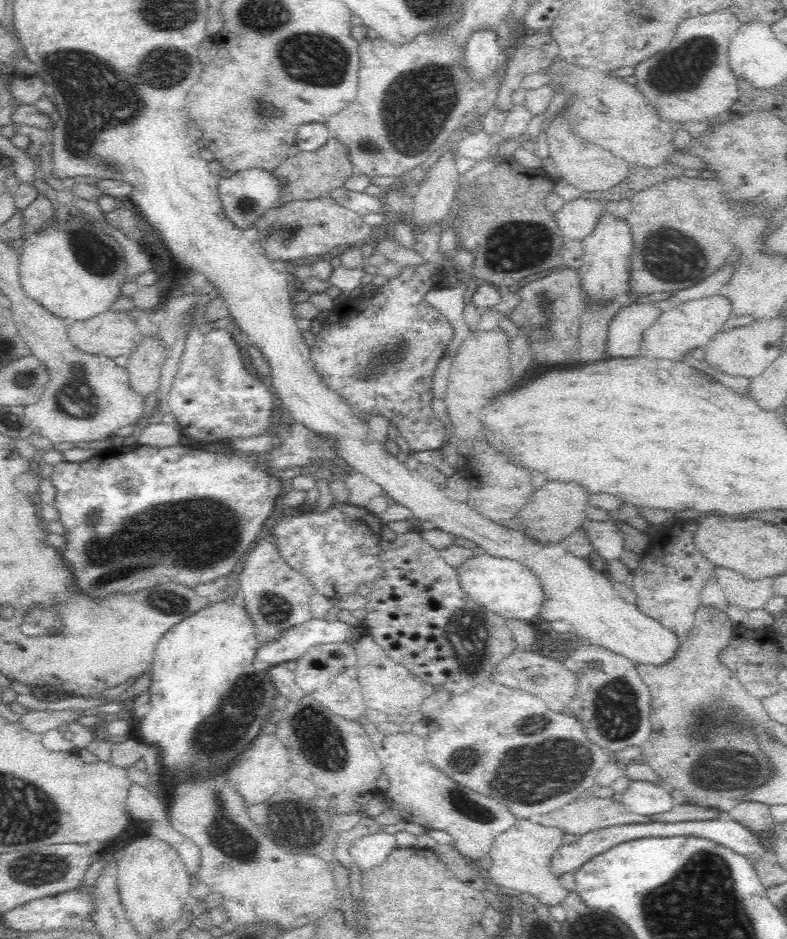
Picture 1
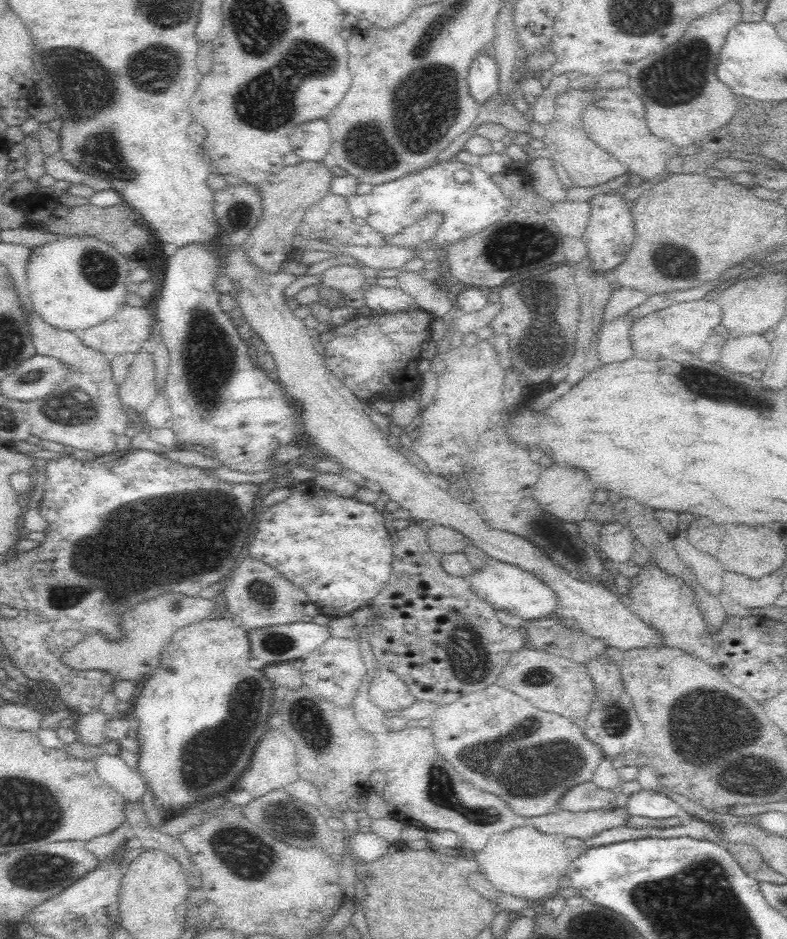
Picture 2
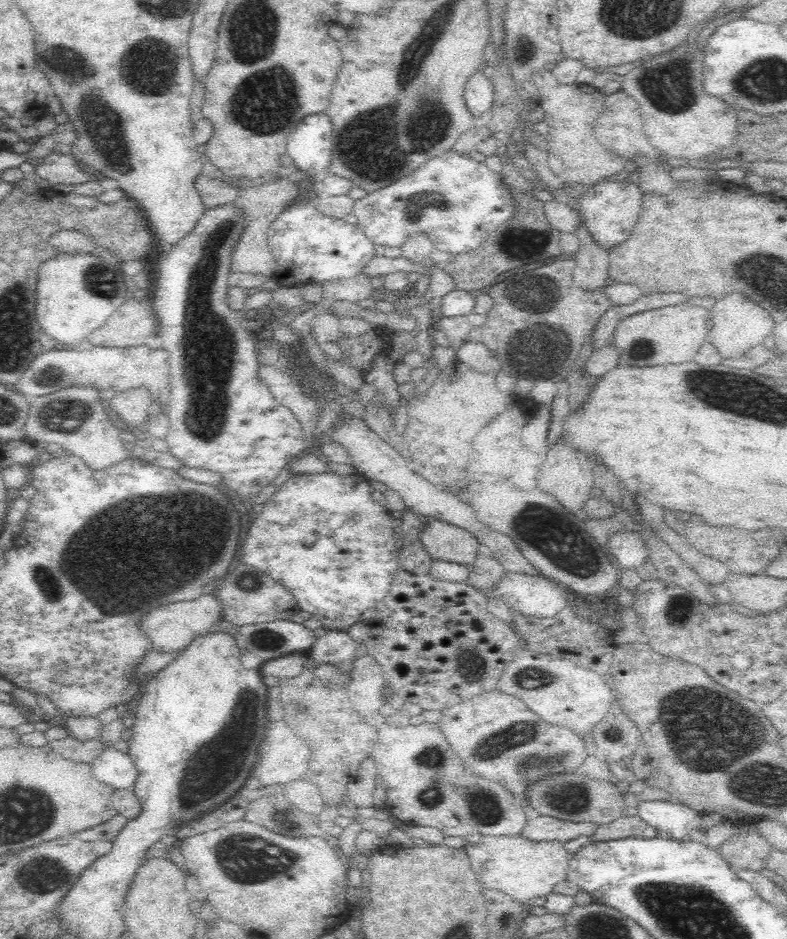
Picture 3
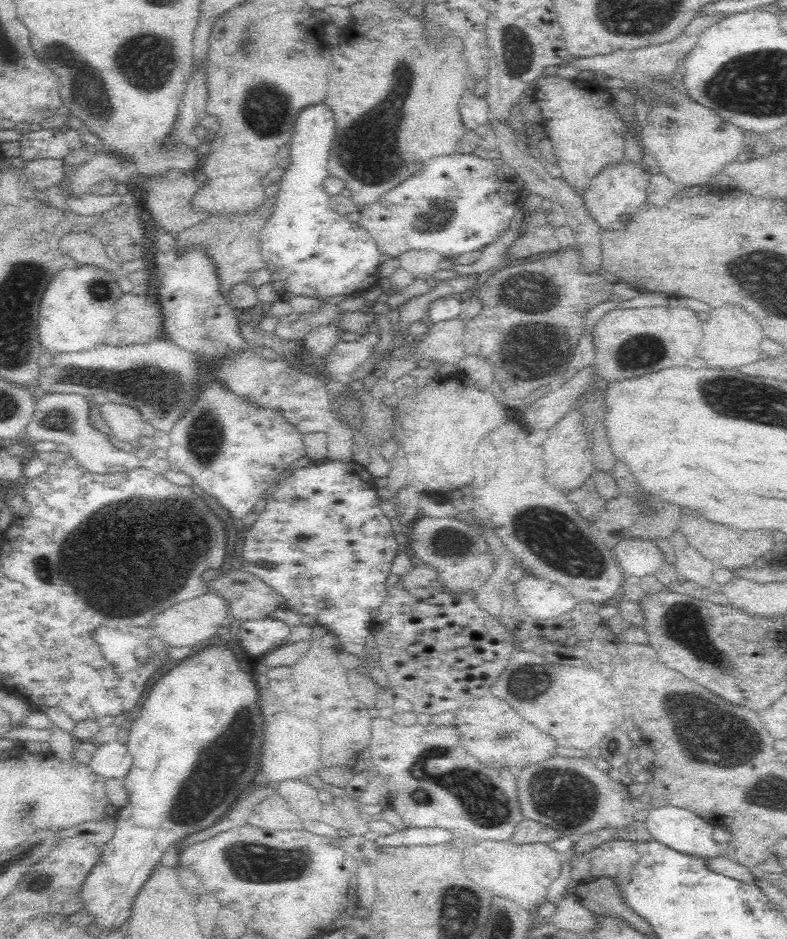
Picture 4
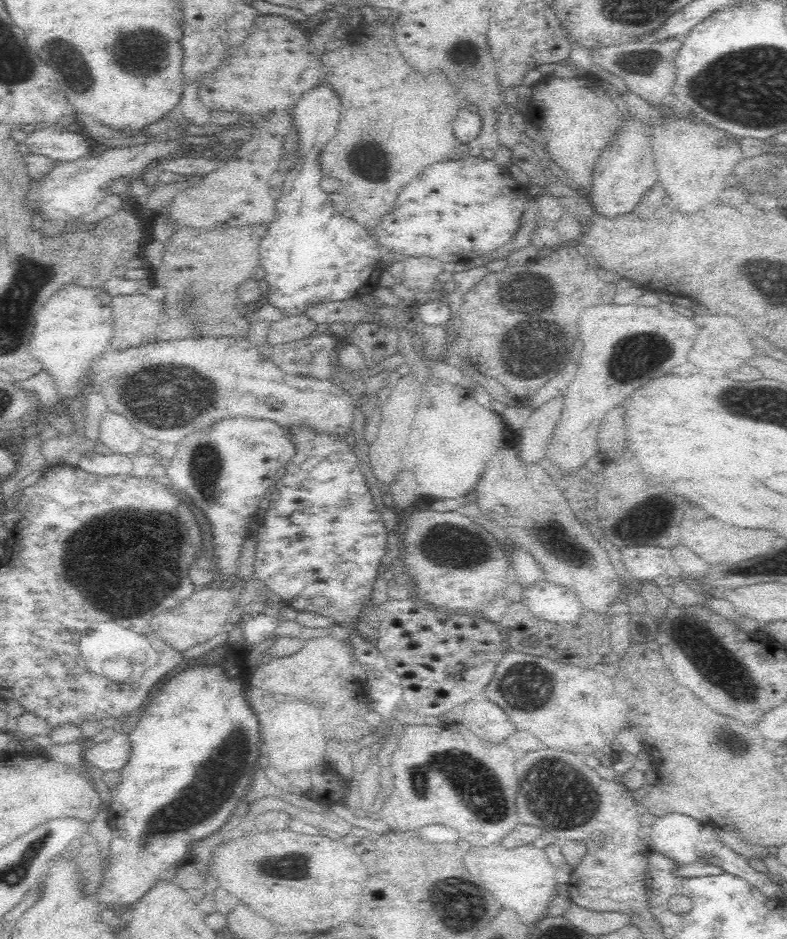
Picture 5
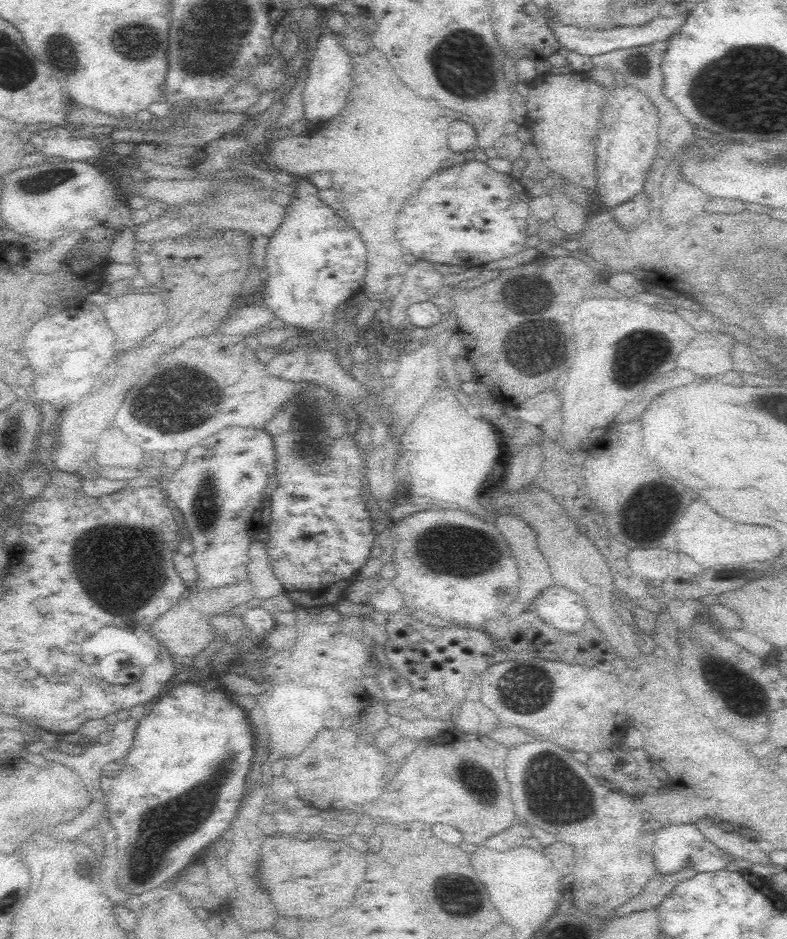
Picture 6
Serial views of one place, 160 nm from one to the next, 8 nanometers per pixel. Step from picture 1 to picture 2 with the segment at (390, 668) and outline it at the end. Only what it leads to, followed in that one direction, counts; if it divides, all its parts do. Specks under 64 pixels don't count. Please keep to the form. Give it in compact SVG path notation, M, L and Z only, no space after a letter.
M380 667L379 673L373 678L369 699L387 715L391 711L408 708L415 701L398 675L384 667Z

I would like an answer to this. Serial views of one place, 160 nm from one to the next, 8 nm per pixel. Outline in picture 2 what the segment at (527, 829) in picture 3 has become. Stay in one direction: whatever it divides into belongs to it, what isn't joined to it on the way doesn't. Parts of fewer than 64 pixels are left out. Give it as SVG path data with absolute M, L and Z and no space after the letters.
M626 807L588 812L555 809L544 816L533 816L527 820L530 827L542 834L561 834L564 838L574 837L585 841L603 830L624 825L628 816Z

